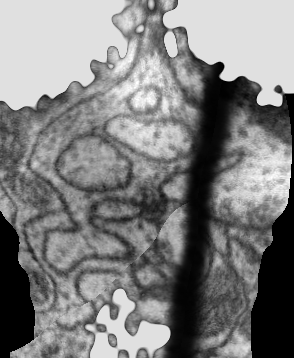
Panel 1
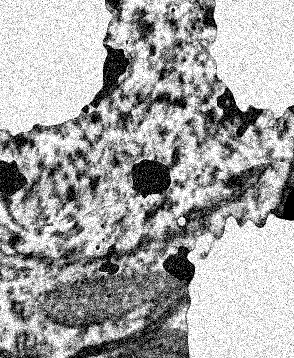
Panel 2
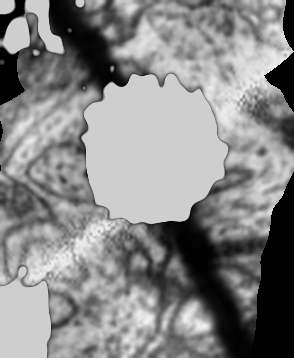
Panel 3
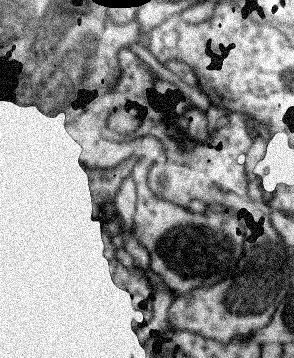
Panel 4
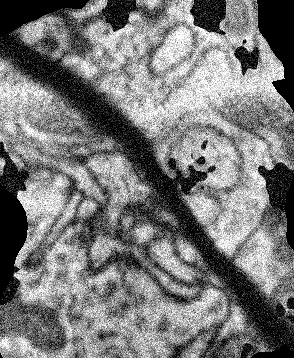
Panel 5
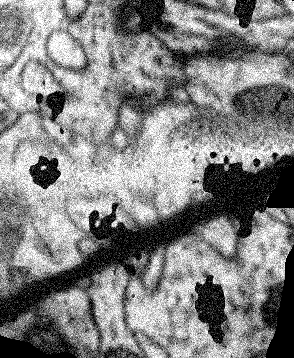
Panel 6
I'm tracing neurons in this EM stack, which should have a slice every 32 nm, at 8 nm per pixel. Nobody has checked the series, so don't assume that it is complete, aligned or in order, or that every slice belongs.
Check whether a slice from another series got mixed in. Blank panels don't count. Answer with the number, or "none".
2

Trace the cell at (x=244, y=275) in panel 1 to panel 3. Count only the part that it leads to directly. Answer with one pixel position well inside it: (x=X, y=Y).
(x=244, y=293)

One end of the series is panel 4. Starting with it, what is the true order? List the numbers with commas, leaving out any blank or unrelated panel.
4, 3, 1, 5, 6

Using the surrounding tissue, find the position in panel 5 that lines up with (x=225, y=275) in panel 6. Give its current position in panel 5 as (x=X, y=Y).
(x=96, y=292)

